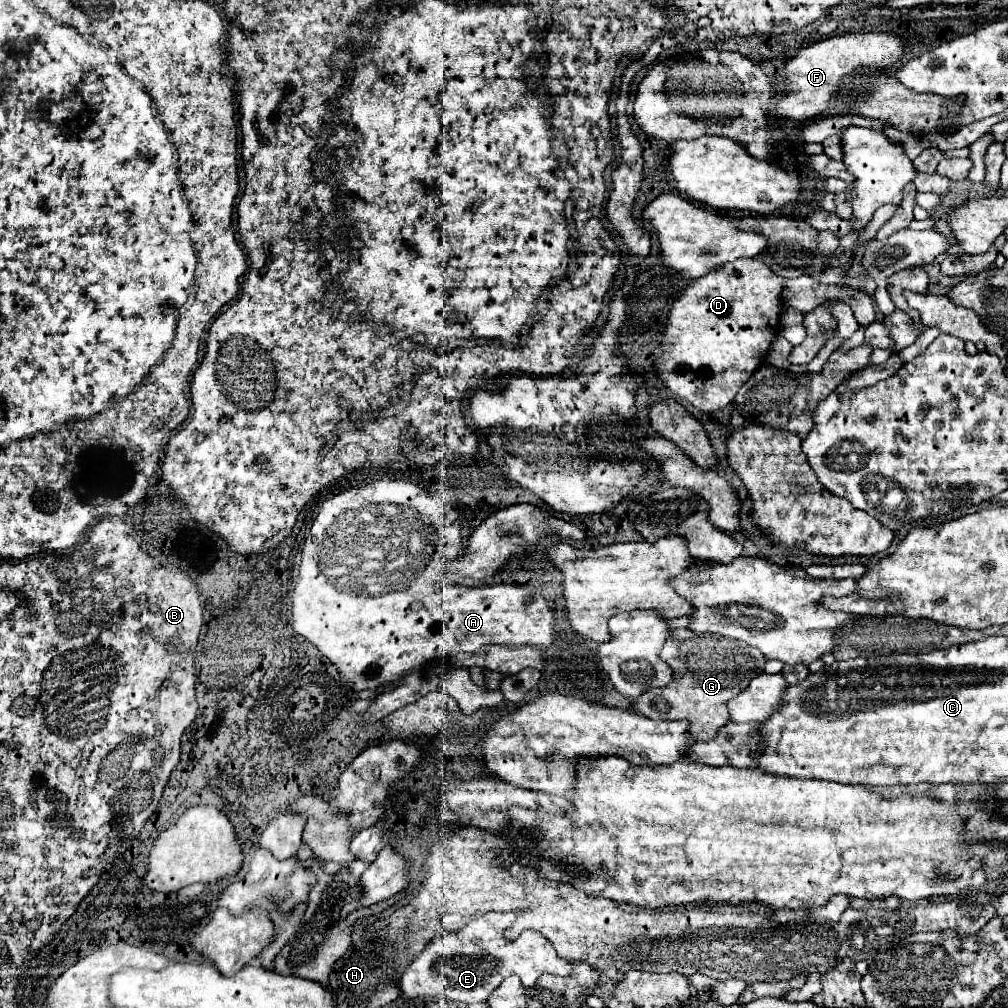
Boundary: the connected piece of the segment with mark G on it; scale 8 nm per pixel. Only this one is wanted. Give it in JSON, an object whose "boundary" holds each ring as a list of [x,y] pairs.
{"boundary":[[[686,628],[672,630],[672,640],[664,644],[660,658],[672,668],[674,682],[666,688],[646,690],[632,708],[654,720],[688,720],[694,740],[712,740],[718,728],[728,724],[726,702],[740,694],[756,674],[762,674],[766,664],[760,650],[746,642],[730,640],[720,634],[696,634]]]}

